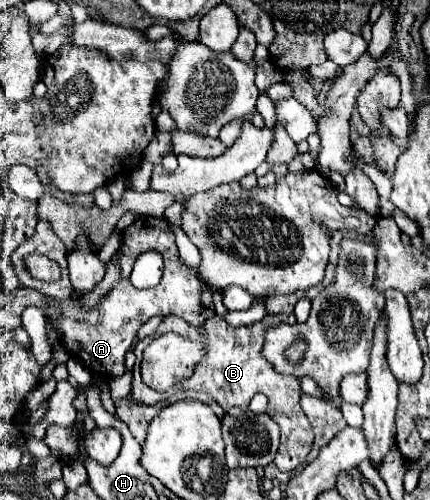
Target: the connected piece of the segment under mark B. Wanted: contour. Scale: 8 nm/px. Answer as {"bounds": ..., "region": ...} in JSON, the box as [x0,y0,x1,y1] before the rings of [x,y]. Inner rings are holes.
{"bounds":[135,315,313,471],"region":[[[169,315],[151,337],[141,339],[135,345],[135,357],[137,357],[137,371],[139,371],[139,361],[141,361],[141,353],[145,349],[145,345],[159,337],[161,333],[167,331],[175,331],[181,337],[187,339],[205,339],[205,355],[203,359],[197,363],[197,371],[193,373],[193,389],[203,391],[207,395],[211,395],[225,411],[229,407],[247,407],[251,397],[255,393],[265,393],[271,399],[271,407],[267,407],[267,413],[279,423],[281,427],[281,445],[275,457],[275,465],[281,471],[291,471],[295,467],[299,467],[313,443],[313,429],[309,425],[309,419],[305,417],[303,409],[301,409],[301,385],[299,385],[299,377],[295,375],[281,375],[275,371],[275,367],[263,357],[263,343],[265,343],[266,329],[272,324],[295,323],[293,315],[273,315],[266,316],[263,321],[251,323],[251,325],[241,325],[241,327],[229,327],[223,317],[213,315],[211,319],[207,319],[201,327],[193,327],[183,319],[177,319],[175,315]],[[227,347],[237,347],[237,349],[227,349]]]}

